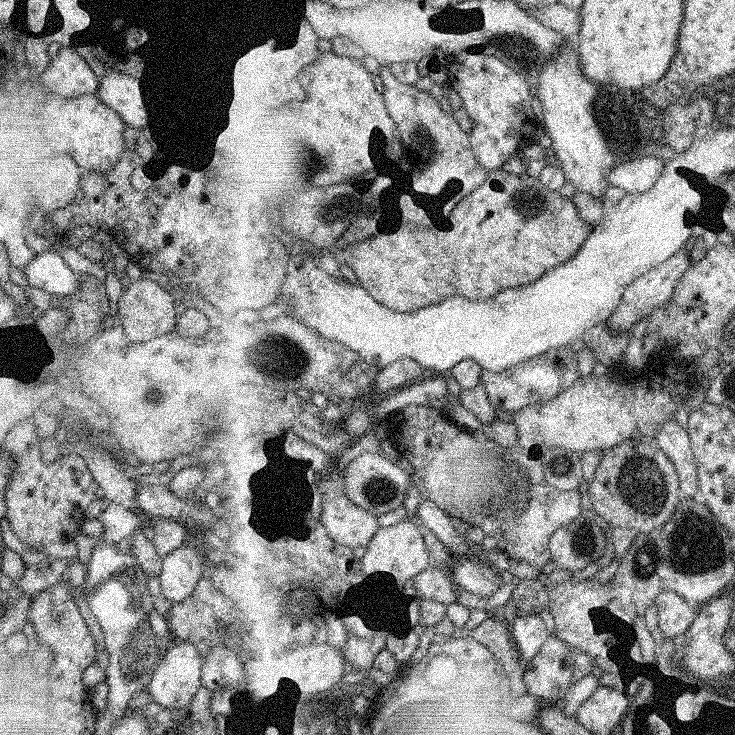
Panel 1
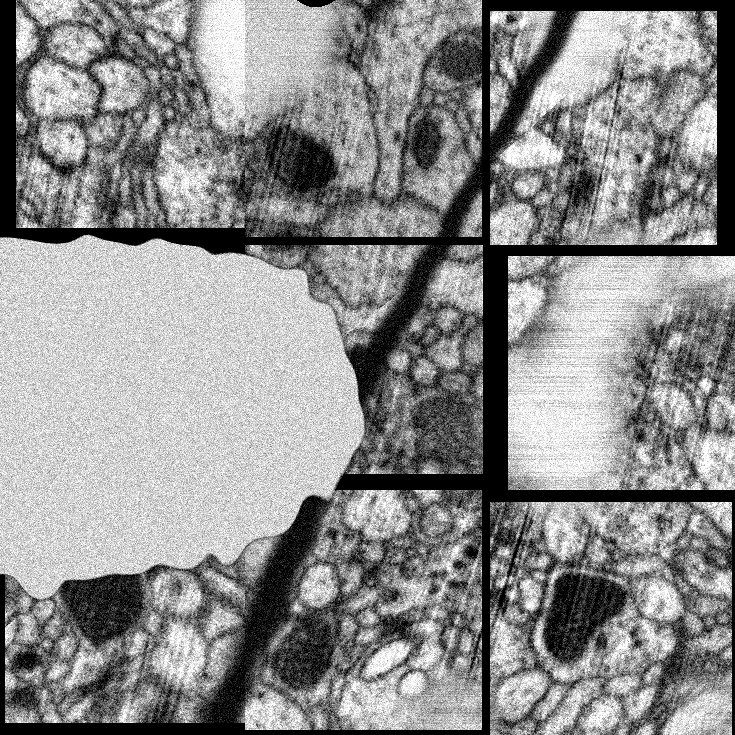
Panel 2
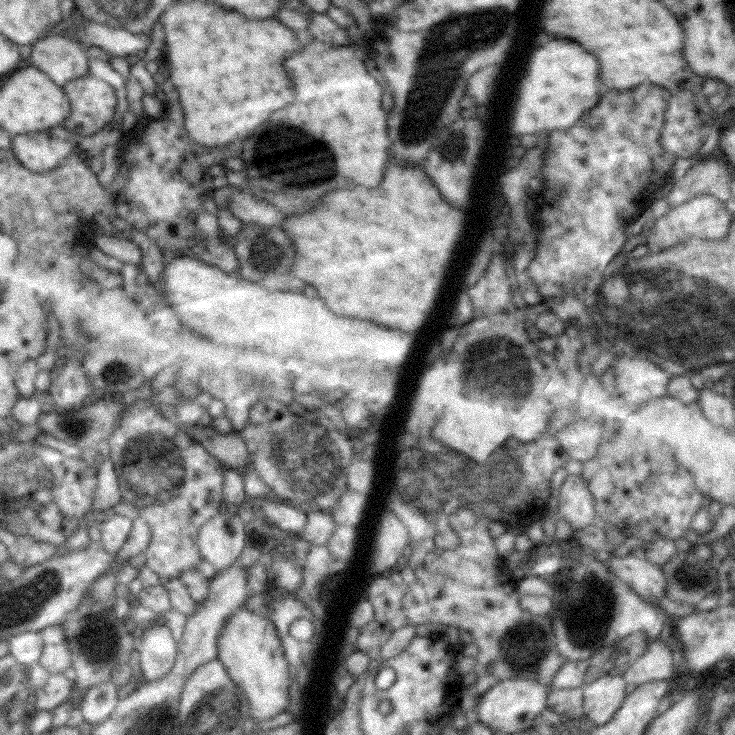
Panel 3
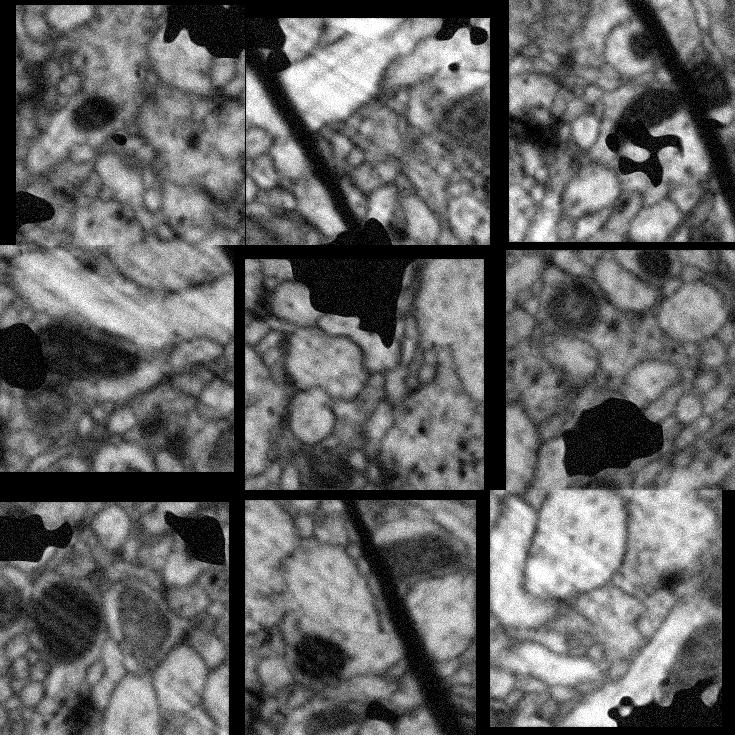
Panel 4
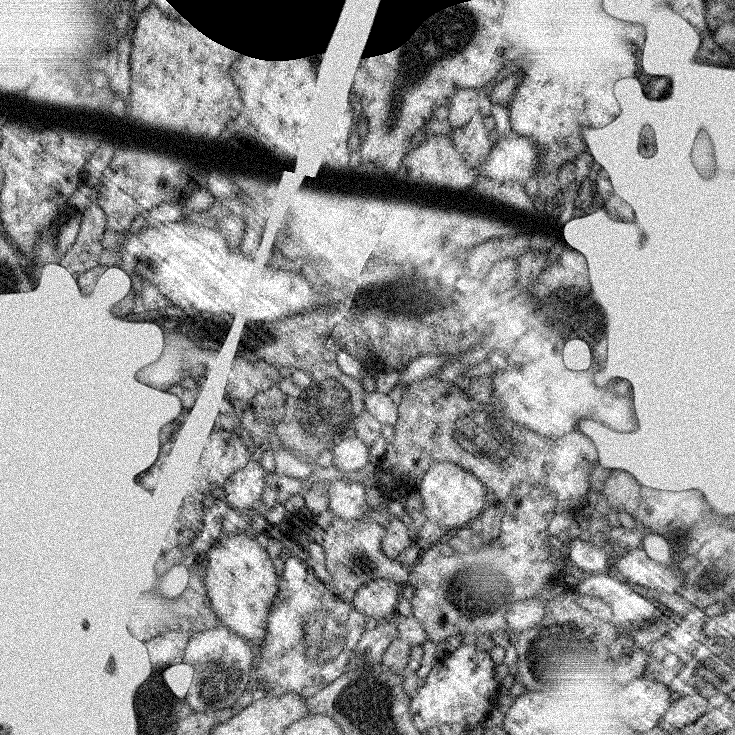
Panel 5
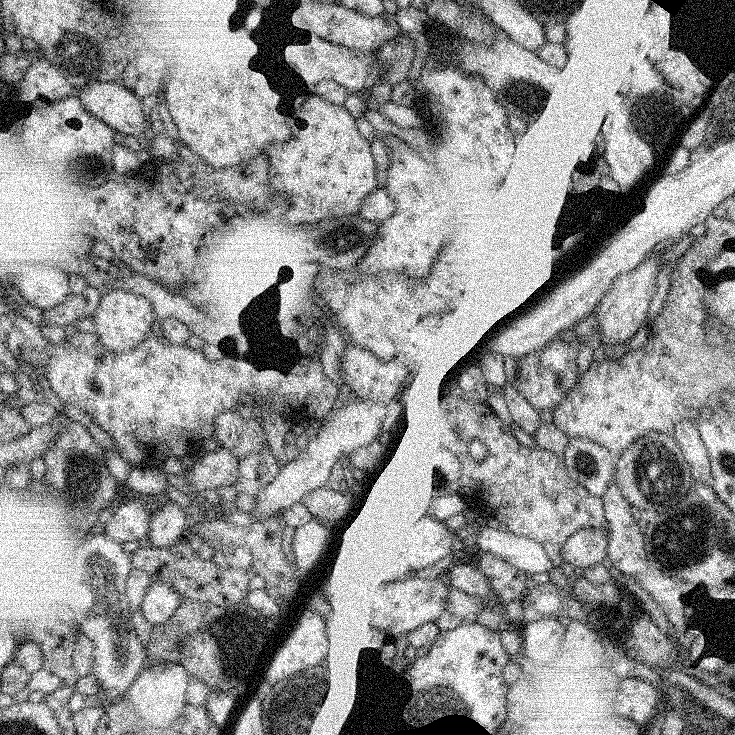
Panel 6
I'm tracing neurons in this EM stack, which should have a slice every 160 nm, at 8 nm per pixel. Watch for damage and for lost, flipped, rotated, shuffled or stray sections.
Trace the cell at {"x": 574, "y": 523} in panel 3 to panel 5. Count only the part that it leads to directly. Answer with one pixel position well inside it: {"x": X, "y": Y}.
{"x": 621, "y": 493}

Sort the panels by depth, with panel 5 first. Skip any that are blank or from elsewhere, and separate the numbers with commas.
5, 3, 2, 4, 1, 6

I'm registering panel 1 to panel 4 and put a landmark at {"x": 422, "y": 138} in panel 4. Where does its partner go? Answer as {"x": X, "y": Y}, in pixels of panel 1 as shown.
{"x": 667, "y": 339}

